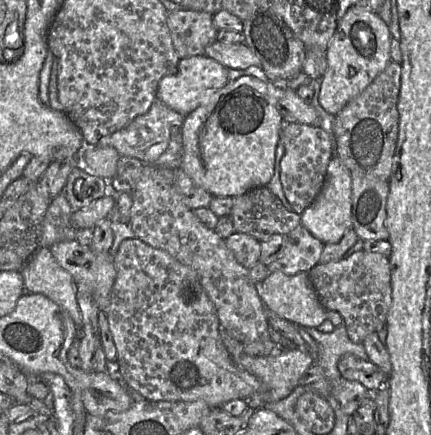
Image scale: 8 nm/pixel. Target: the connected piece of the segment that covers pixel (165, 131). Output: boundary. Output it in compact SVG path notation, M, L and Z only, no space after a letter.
M155 98L149 110L125 128L101 138L95 146L115 148L120 156L137 158L144 164L178 169L183 156L182 125L185 116Z

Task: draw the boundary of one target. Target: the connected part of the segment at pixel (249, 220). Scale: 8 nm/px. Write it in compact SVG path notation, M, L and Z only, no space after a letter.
M267 186L256 187L242 195L233 197L230 216L235 232L249 234L259 241L273 235L287 235L301 225L300 215L285 208L280 199Z

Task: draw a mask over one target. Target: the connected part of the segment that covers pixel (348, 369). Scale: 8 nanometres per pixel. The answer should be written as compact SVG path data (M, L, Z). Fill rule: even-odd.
M344 354L338 361L341 376L362 384L370 394L387 385L389 375L369 360L362 360L352 354Z

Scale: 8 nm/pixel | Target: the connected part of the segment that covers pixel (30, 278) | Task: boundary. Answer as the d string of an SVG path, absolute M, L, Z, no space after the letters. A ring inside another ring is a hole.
M40 247L21 269L26 292L41 293L65 310L77 328L81 311L77 302L76 283L53 256L50 247Z

